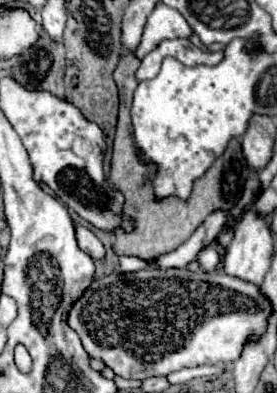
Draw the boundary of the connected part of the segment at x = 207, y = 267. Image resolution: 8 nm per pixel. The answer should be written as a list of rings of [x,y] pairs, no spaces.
[[[211,245],[203,247],[203,249],[199,251],[199,255],[197,255],[197,263],[199,263],[199,267],[201,267],[205,273],[213,273],[213,271],[217,269],[219,261],[221,261],[221,255],[219,255],[219,251],[217,251],[215,247],[211,247]]]

